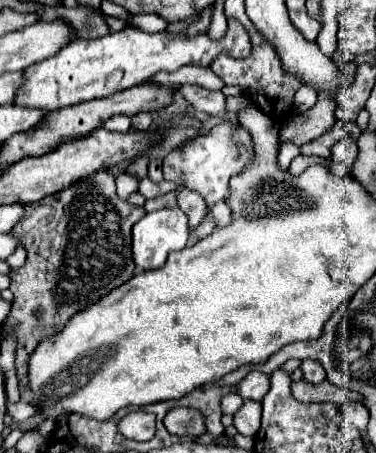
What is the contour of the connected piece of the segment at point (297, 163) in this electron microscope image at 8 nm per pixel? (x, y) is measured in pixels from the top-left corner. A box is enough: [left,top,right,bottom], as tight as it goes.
[289,156,331,176]

